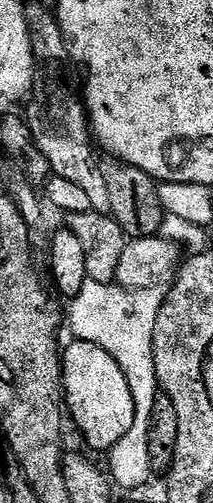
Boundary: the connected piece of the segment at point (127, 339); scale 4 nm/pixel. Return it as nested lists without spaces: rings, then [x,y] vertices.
[[[88,281],[81,293],[70,300],[72,336],[101,345],[105,353],[114,357],[129,381],[133,399],[139,399],[139,403],[151,403],[151,391],[158,395],[161,391],[153,361],[153,329],[165,298],[164,288],[161,288],[156,285],[140,291],[129,291],[118,285]]]

